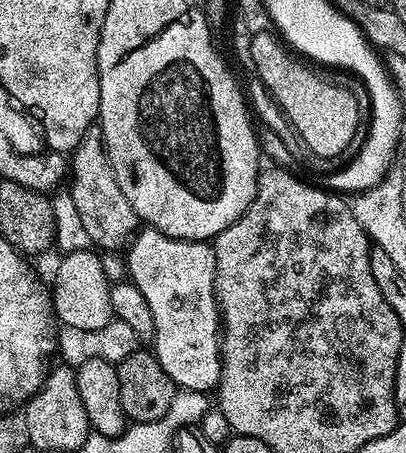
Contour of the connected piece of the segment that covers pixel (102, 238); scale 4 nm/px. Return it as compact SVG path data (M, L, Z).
M93 127L82 135L78 147L74 147L70 154L70 192L74 199L74 208L78 216L82 218L82 227L86 230L89 242L100 251L120 251L129 244L130 238L137 232L138 218L134 207L130 207L130 199L126 199L122 187L118 187L118 179L114 175L114 167L108 158L108 152L104 150L104 136L99 128Z

